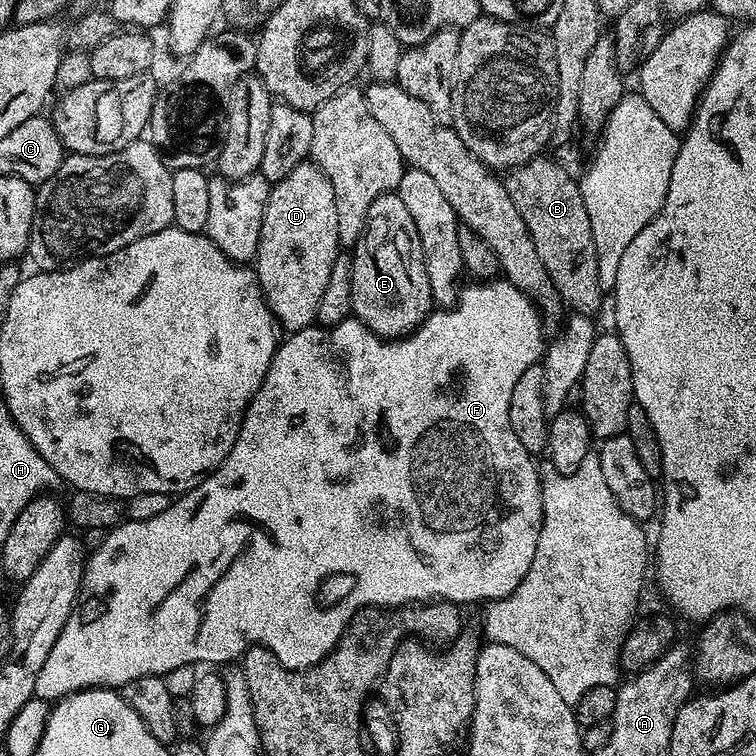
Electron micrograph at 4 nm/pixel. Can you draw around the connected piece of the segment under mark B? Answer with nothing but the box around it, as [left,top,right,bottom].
[503,154,606,317]

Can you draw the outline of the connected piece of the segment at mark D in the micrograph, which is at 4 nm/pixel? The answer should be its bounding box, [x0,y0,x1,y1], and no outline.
[254,162,341,334]

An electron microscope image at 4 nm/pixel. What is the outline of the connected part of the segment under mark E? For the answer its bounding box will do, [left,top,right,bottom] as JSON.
[351,192,434,336]

